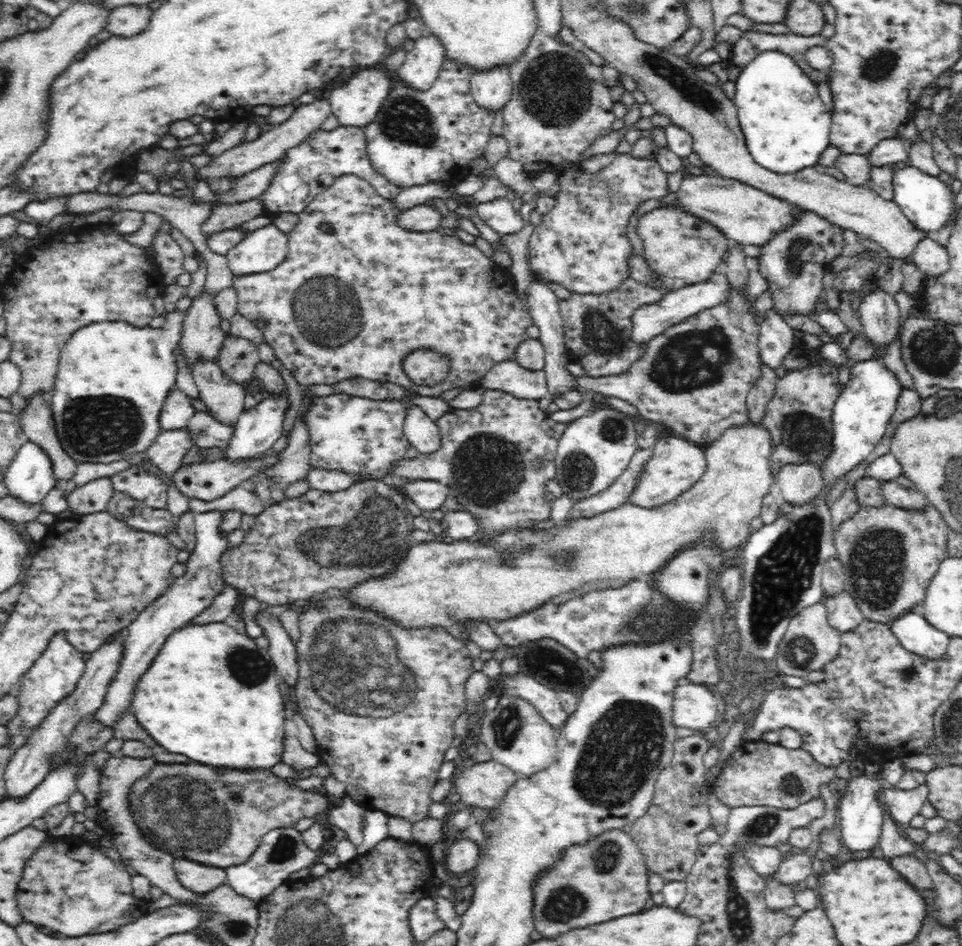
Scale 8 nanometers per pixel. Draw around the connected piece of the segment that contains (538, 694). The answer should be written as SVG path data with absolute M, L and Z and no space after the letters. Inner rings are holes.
M522 673L508 675L500 682L500 690L502 690L502 694L519 696L531 702L537 708L538 713L557 732L566 726L569 715L556 698L556 692L548 690L534 678Z

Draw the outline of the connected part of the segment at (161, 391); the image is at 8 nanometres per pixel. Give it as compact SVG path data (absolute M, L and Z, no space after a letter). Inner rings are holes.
M176 311L168 315L161 328L133 326L122 320L104 320L82 326L72 334L61 350L57 380L49 402L59 441L70 458L78 463L116 462L145 452L157 438L162 431L158 416L170 391L177 388L176 349L182 336L184 318L184 313Z

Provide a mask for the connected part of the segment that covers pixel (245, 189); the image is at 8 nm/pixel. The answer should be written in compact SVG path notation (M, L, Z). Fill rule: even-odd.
M282 157L274 162L246 173L235 182L235 187L229 192L215 196L217 202L241 203L248 199L259 197L268 187L277 173L278 166L282 164Z

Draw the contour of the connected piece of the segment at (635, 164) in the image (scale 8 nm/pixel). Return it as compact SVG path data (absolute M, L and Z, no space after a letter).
M630 153L594 154L578 163L557 171L556 183L560 190L554 196L554 206L543 215L540 224L531 231L528 246L529 266L537 277L558 283L580 294L602 294L622 286L630 278L628 257L634 254L626 226L634 211L646 200L660 200L670 194L668 173L662 170L656 158L634 157Z

